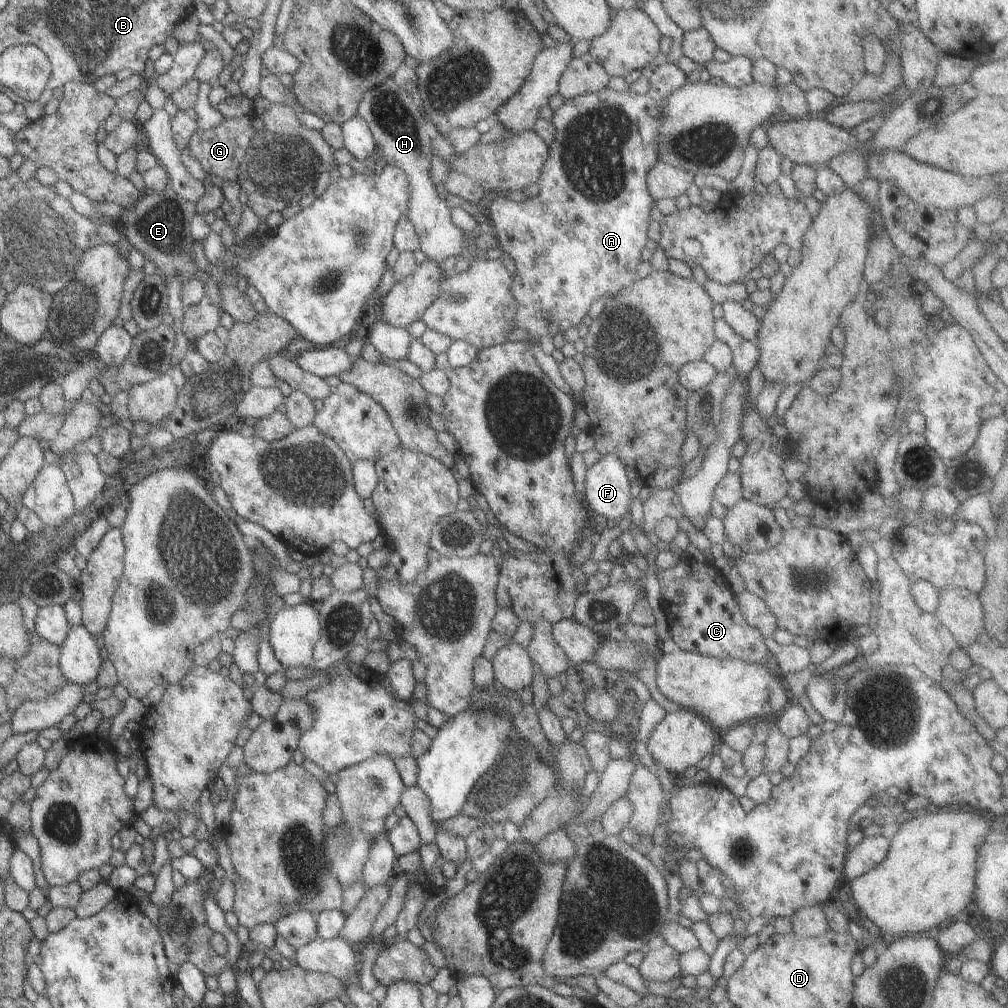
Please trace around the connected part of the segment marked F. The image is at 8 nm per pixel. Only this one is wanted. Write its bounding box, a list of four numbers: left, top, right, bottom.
[581,454,632,520]

